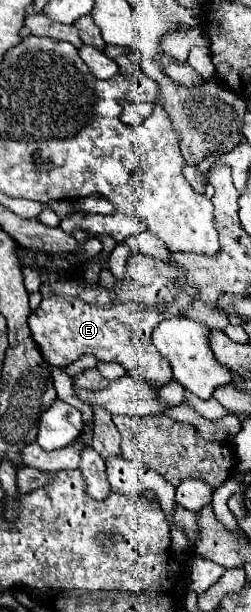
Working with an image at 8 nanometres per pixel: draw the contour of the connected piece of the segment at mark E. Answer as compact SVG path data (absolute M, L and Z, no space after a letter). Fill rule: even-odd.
M131 253L127 259L127 277L123 281L115 281L113 289L101 287L101 283L87 283L79 273L75 271L43 271L43 283L41 283L41 295L43 303L37 311L29 315L29 329L31 337L43 351L43 357L55 365L55 367L67 367L73 361L77 361L83 355L95 355L103 363L119 363L127 369L129 375L135 375L147 383L165 385L173 379L173 371L169 361L155 349L151 341L151 333L155 325L159 325L163 319L181 317L183 311L187 311L197 301L197 287L183 281L183 267L175 267L175 263L169 259L155 259L143 253Z

